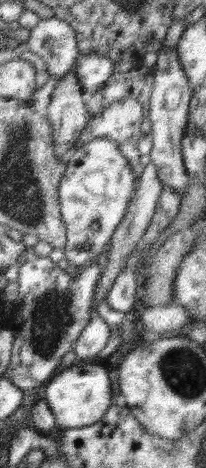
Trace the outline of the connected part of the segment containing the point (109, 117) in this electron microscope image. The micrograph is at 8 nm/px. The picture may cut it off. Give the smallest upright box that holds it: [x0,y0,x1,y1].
[80,96,146,177]

